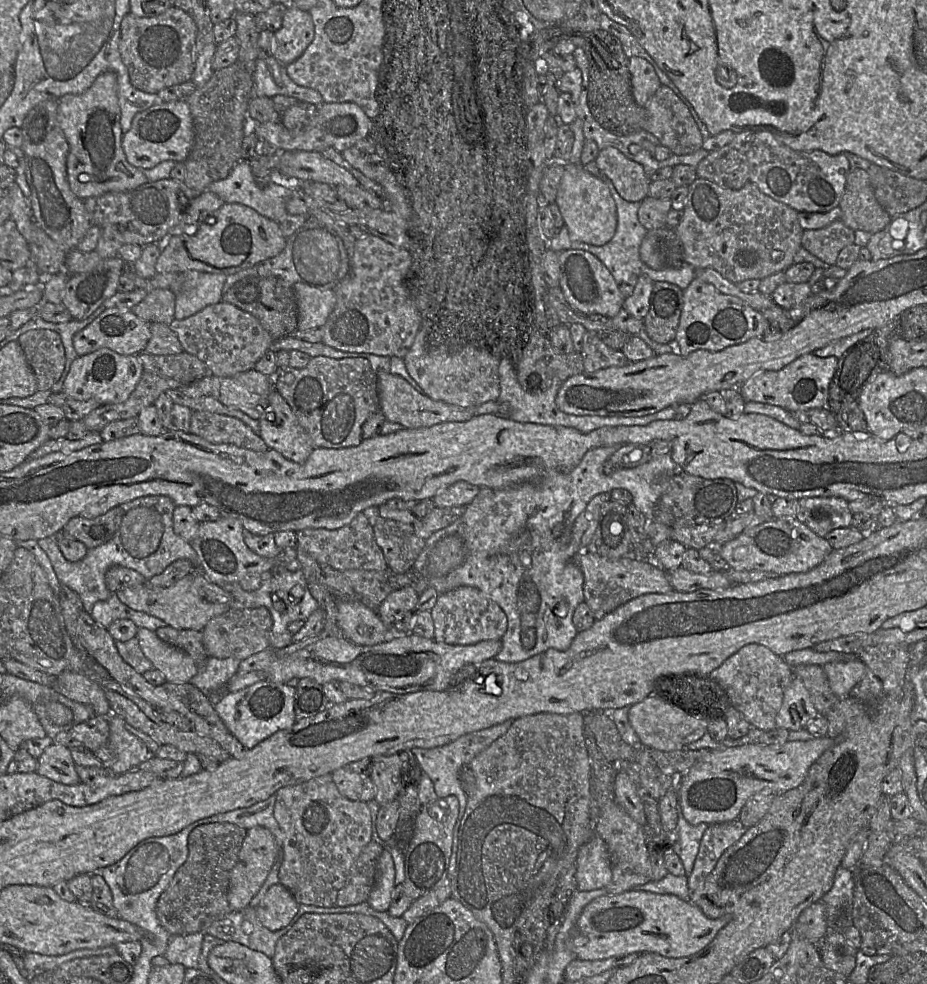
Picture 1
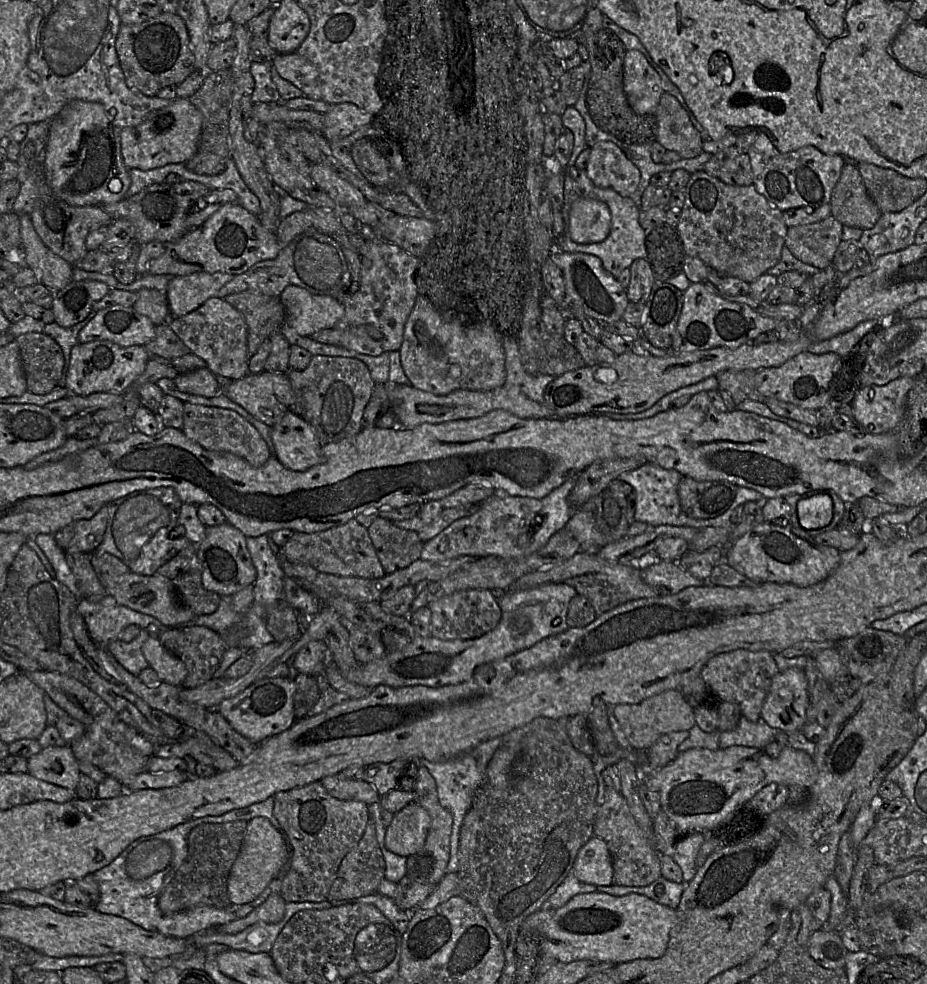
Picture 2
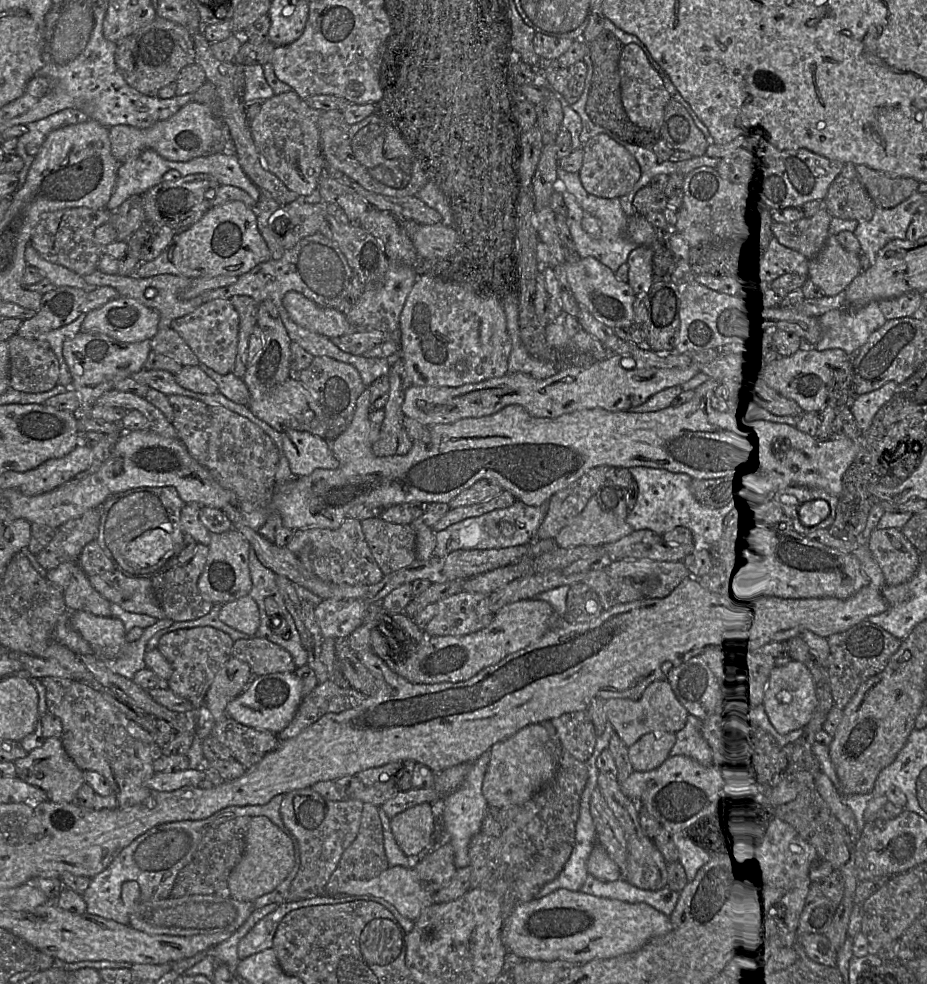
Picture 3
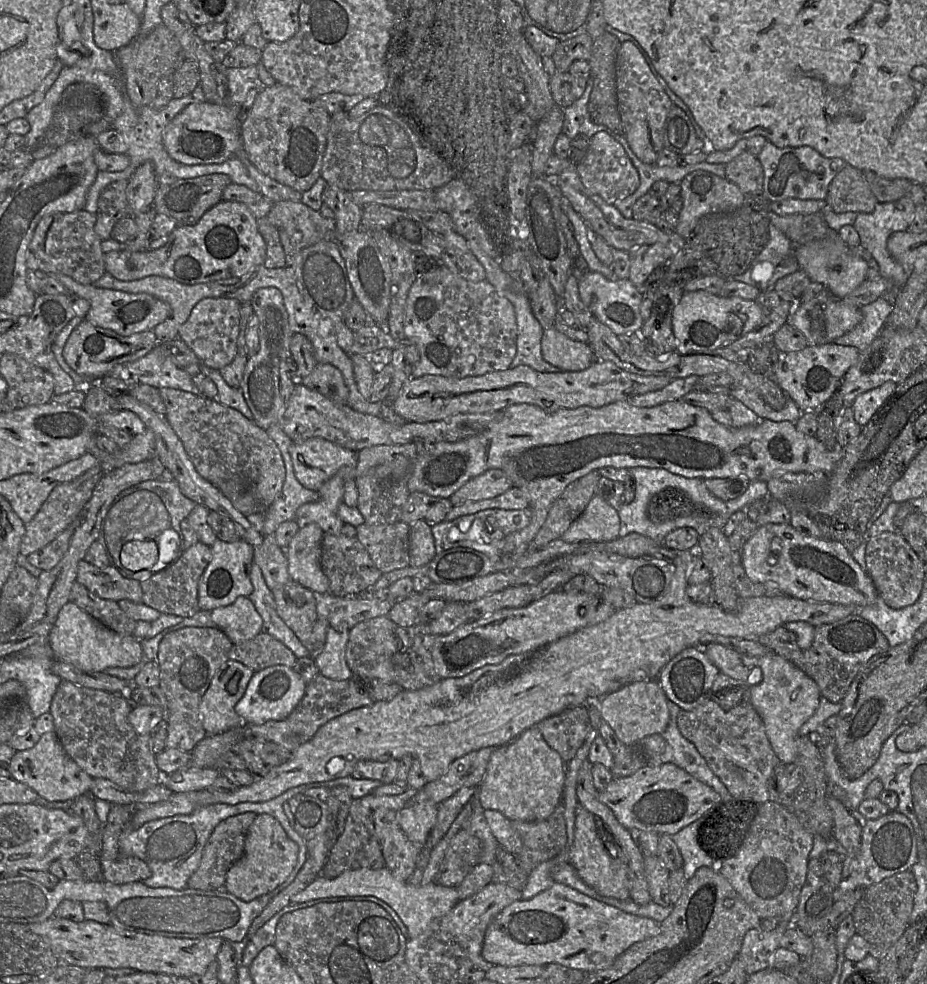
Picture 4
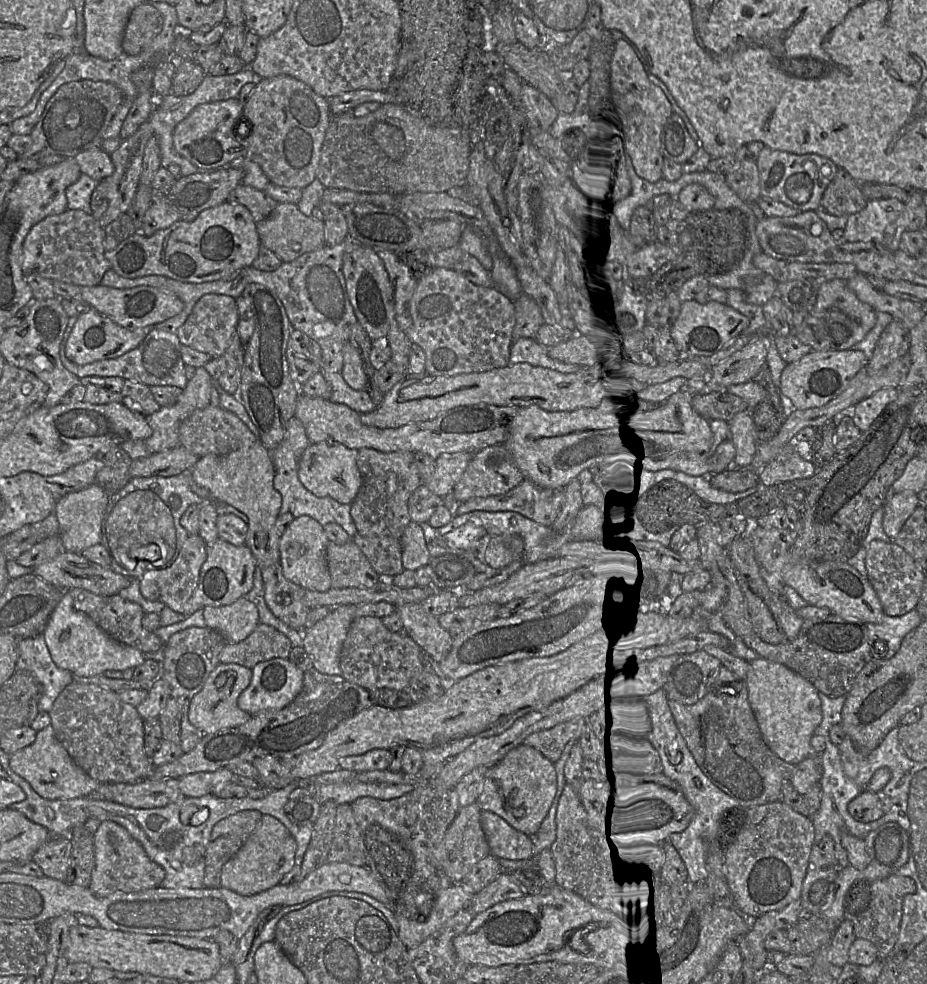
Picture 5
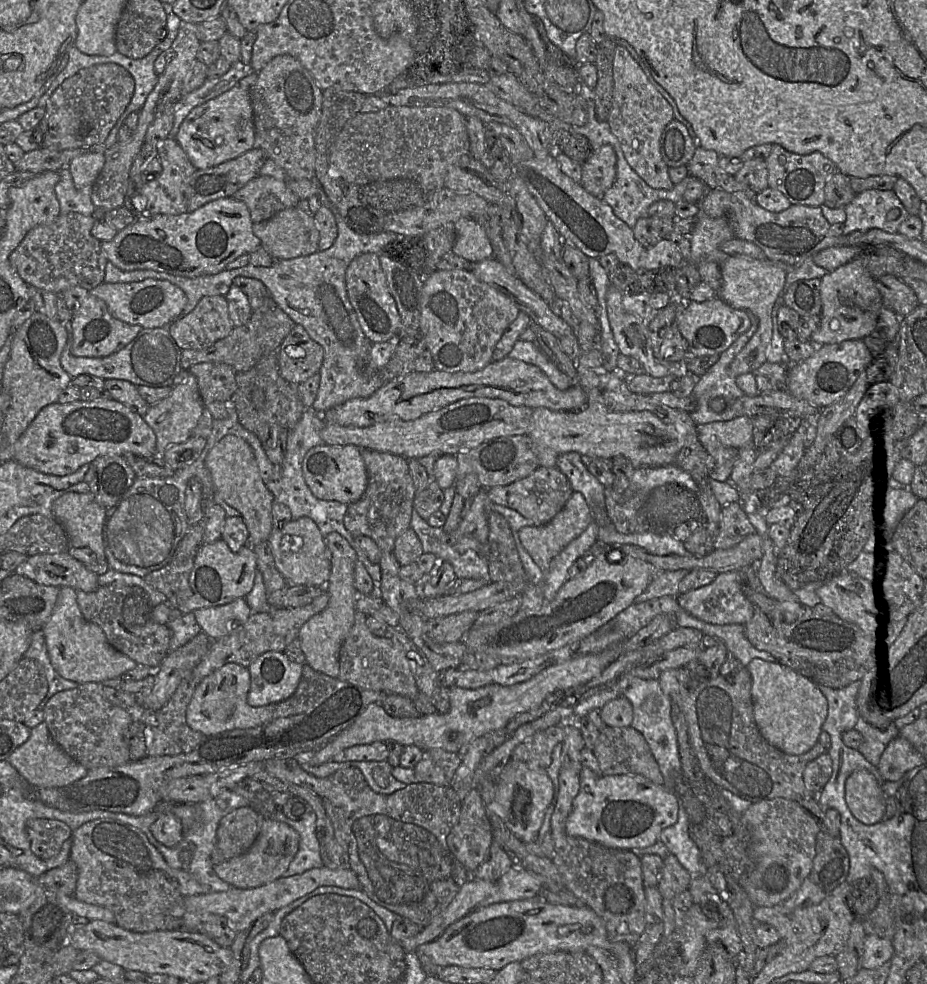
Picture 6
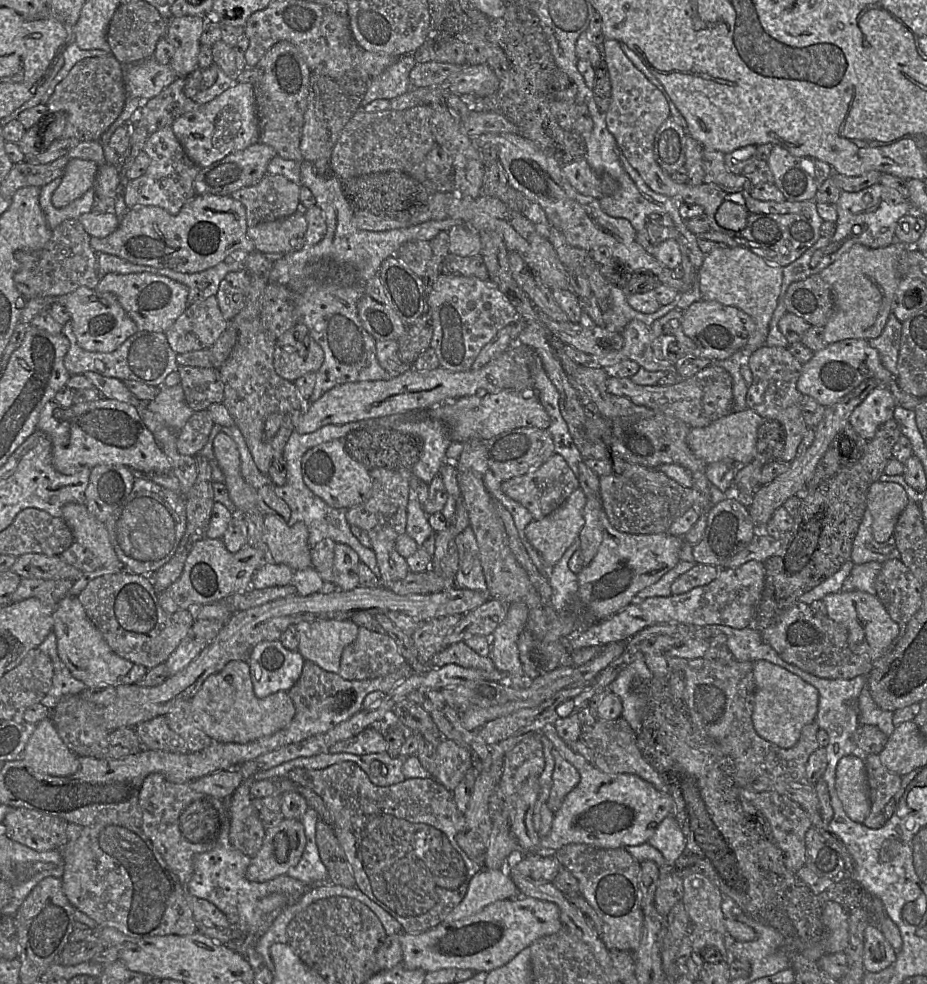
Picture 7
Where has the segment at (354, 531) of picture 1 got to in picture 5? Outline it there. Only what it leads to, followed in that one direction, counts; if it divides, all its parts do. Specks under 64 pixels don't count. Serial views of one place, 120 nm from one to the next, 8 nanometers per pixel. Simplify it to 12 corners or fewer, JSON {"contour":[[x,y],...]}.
{"contour":[[352,538],[329,542],[331,588],[371,588],[382,579]]}

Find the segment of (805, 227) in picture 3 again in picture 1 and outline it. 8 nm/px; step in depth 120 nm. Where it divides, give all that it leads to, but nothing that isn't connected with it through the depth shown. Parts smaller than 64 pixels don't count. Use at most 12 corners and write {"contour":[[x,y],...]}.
{"contour":[[841,220],[804,230],[801,245],[827,265],[854,241]]}

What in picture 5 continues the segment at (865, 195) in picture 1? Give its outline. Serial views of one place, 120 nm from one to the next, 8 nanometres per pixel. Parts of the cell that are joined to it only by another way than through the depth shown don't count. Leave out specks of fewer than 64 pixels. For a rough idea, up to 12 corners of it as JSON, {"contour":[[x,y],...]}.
{"contour":[[839,168],[821,206],[841,216],[860,212],[867,202],[861,184]]}

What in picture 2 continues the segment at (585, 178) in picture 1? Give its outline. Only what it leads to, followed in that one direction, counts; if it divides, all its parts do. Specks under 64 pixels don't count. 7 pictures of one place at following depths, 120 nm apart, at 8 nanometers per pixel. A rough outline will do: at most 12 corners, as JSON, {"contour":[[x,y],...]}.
{"contour":[[579,197],[569,210],[576,243],[598,243],[611,230],[608,205]]}

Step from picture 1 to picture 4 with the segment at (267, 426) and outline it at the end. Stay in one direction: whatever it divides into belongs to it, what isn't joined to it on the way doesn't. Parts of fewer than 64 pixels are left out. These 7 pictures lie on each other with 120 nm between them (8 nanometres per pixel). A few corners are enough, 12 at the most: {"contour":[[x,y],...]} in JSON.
{"contour":[[314,437],[293,442],[296,479],[318,491],[358,452]]}

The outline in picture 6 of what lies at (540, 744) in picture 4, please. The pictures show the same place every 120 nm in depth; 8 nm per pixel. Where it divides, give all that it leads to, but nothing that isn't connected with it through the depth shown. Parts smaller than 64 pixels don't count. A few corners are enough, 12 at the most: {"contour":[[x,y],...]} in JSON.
{"contour":[[509,760],[491,810],[523,843],[538,841],[554,799],[546,769]]}

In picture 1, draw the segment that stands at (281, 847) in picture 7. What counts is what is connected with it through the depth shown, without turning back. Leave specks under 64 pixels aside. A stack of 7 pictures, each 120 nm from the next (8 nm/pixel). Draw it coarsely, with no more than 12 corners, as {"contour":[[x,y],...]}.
{"contour":[[247,830],[230,874],[231,911],[247,907],[279,854],[273,834]]}

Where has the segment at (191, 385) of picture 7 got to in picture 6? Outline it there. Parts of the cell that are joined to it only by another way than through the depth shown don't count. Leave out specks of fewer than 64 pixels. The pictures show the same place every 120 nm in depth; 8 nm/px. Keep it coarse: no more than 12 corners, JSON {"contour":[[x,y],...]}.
{"contour":[[203,362],[188,372],[196,377],[204,405],[227,402],[236,390],[228,364]]}

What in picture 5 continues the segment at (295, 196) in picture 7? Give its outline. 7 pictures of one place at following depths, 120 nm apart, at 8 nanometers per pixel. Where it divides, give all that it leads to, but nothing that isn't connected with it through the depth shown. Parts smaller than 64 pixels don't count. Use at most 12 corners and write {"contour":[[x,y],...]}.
{"contour":[[243,183],[228,200],[244,205],[256,223],[278,204],[264,190]]}

